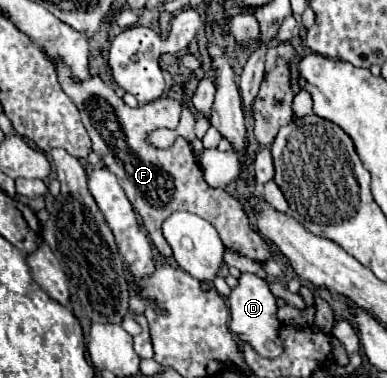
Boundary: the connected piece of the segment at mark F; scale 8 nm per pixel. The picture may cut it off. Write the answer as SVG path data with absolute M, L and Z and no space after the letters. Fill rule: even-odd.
M56 60L56 70L62 90L78 106L82 114L82 122L92 140L92 150L102 158L106 168L118 176L134 212L142 218L142 224L148 230L148 236L160 254L164 254L166 258L172 256L172 250L162 236L162 222L172 212L186 210L208 220L218 230L226 248L256 262L264 262L270 258L268 244L258 232L250 228L250 220L240 202L234 200L228 192L220 188L210 188L204 182L202 170L192 154L190 144L184 138L176 138L174 146L168 150L152 148L146 142L148 130L154 128L174 130L178 126L182 106L174 98L158 98L152 104L130 108L114 94L110 86L106 86L100 80L100 76L78 80L74 78L72 70L68 70L68 66L64 66L64 62L60 60Z

